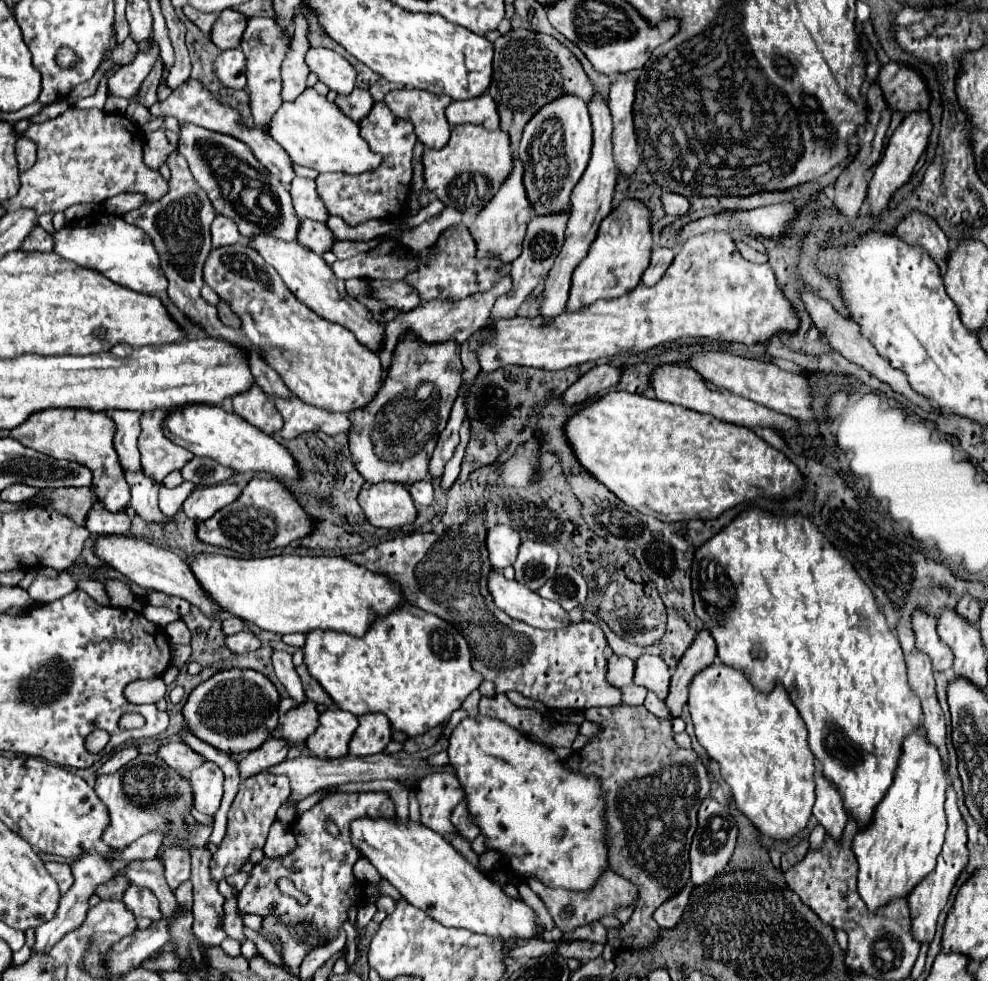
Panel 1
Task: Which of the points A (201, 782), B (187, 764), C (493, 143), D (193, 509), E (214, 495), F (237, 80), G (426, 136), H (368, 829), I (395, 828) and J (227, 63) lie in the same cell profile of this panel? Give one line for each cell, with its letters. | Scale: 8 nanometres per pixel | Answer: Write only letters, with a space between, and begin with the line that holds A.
A
B
C
D E
F J
G
H I

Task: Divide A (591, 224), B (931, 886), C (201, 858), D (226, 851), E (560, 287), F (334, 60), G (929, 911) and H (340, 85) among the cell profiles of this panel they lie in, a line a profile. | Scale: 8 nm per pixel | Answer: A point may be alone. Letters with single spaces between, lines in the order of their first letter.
A E
B G
C
D
F H

